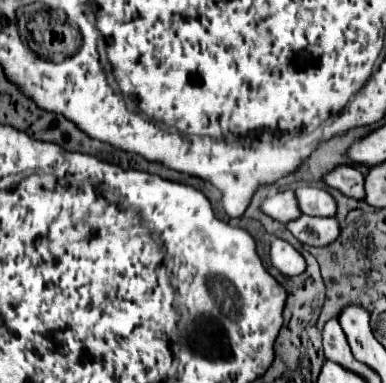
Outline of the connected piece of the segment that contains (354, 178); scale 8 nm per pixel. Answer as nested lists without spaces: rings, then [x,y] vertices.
[[[338,164],[336,168],[332,168],[332,172],[326,172],[324,182],[350,198],[364,198],[364,176],[350,164]]]

